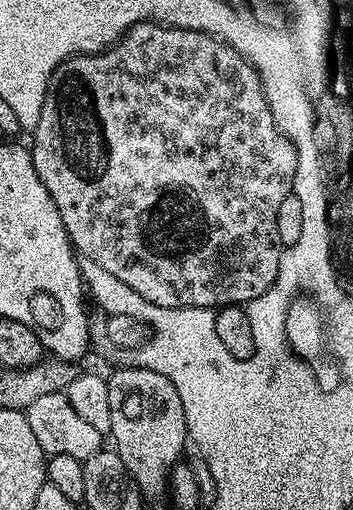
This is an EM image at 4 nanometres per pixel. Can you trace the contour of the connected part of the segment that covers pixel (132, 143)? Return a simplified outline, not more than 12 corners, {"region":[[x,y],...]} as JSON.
{"region":[[140,22],[31,131],[77,255],[162,308],[278,276],[259,72]]}

